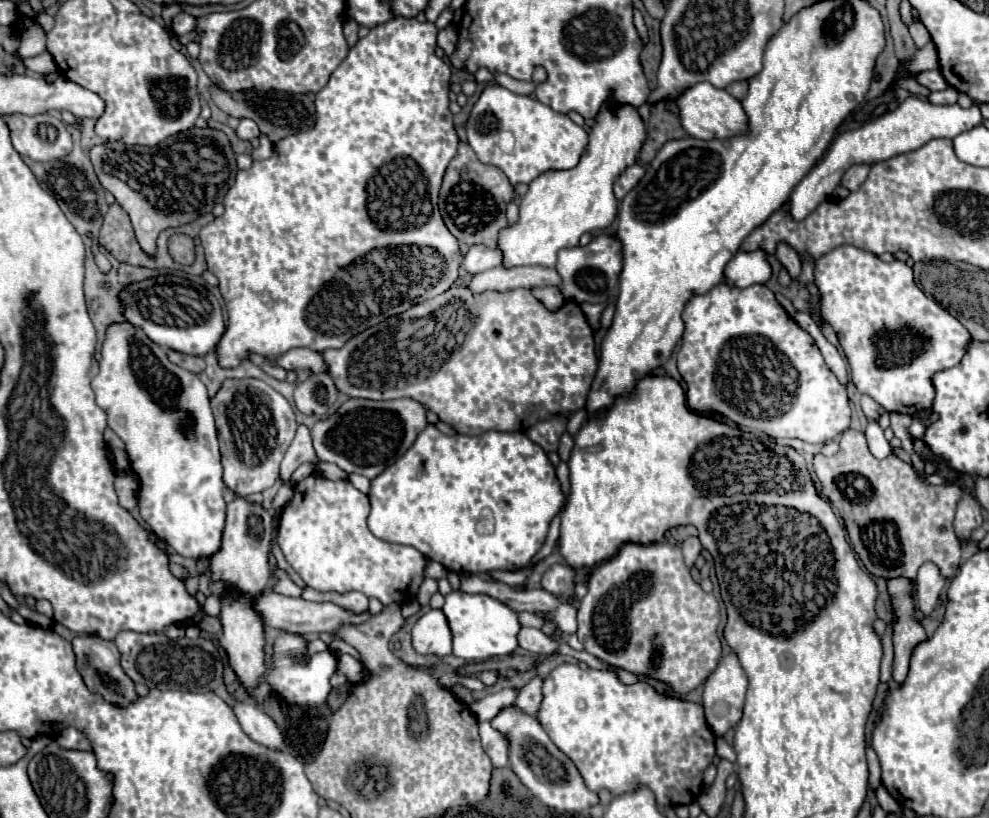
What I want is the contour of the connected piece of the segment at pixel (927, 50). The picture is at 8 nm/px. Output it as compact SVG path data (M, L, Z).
M933 42L925 44L913 58L911 62L905 66L905 70L909 74L919 74L923 70L933 70L939 66L939 56L937 56L937 48Z

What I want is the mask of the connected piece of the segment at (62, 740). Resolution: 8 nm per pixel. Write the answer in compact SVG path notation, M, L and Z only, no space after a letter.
M65 728L59 734L57 742L63 748L69 748L69 750L91 750L91 744L89 744L87 736L81 730L77 730L77 728Z

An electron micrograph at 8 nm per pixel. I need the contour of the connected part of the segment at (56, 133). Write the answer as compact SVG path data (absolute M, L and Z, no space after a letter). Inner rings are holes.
M11 114L5 116L5 122L9 124L15 150L31 160L57 160L69 154L73 148L71 134L63 126L63 122L51 114Z

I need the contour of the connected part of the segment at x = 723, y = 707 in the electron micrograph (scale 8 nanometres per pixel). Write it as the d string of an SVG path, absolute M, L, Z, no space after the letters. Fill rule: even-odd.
M729 652L707 678L703 688L703 710L715 736L723 736L729 728L737 726L743 716L743 700L741 664L737 654Z

